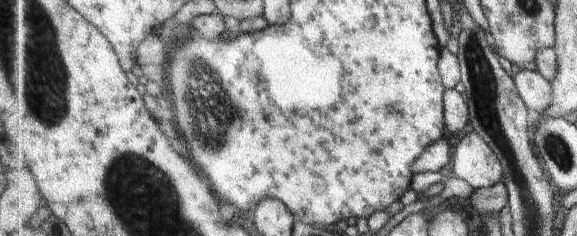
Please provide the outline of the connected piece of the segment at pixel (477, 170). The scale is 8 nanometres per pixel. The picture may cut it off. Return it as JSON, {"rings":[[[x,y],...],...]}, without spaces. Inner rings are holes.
{"rings":[[[471,132],[456,141],[453,174],[473,188],[491,188],[504,180],[499,157],[484,139]]]}

